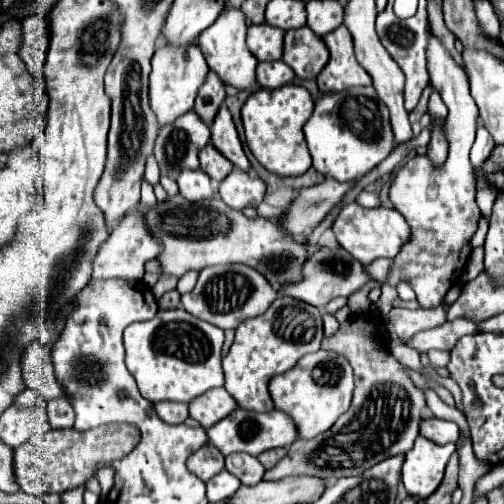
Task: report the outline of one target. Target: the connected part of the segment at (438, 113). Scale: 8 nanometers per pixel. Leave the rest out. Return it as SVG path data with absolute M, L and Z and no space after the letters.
M433 92L431 98L429 98L429 114L431 114L433 118L445 118L445 116L447 116L445 104L443 104L441 98L437 96L437 92Z

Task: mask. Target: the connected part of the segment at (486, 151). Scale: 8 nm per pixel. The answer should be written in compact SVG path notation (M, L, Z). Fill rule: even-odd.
M479 128L477 130L477 138L475 138L475 144L473 144L470 151L470 161L474 168L479 168L491 154L491 150L495 148L493 144L493 138L489 138L487 130L485 128Z

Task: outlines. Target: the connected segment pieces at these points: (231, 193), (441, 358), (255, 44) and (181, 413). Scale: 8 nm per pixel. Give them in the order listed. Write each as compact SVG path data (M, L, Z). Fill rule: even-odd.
M233 168L231 174L221 182L219 196L233 210L243 210L245 206L257 208L265 196L265 182L239 168Z
M431 350L431 352L427 352L427 356L429 356L433 368L443 368L449 362L449 354L441 352L441 350Z
M269 24L249 26L247 46L257 60L281 60L283 56L283 36L285 32Z
M157 402L155 410L159 418L167 424L181 424L189 416L187 404L179 404L179 402Z

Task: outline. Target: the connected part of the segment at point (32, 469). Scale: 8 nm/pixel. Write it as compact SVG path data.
M32 406L31 410L33 428L29 440L13 450L13 474L17 486L23 492L39 498L43 498L45 494L63 494L67 490L73 490L75 486L85 486L91 476L97 476L99 468L127 456L139 442L139 430L129 424L101 426L95 430L79 432L75 430L73 422L71 428L55 430L49 424L47 408L45 414L39 413L38 406Z

